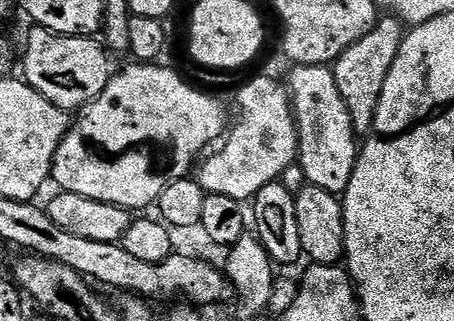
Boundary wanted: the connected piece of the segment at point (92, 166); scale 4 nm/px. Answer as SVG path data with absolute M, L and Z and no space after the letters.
M133 61L131 65L132 66L126 67L125 70L117 69L115 73L113 73L110 81L106 84L106 88L103 92L101 92L93 102L88 103L87 106L83 107L83 109L75 115L74 121L68 127L68 134L60 142L58 152L52 161L52 173L50 178L53 183L56 181L57 184L60 185L59 189L63 191L63 193L86 196L90 200L102 200L106 204L124 206L130 211L140 212L139 210L142 209L143 206L148 206L151 202L152 205L159 203L162 192L169 184L178 181L179 178L189 177L189 175L193 173L194 167L197 165L201 155L209 148L215 147L217 143L225 137L226 131L230 126L230 114L224 111L224 106L218 99L211 98L208 94L203 94L198 87L191 86L178 71L171 70L170 67L164 66L165 64Z

